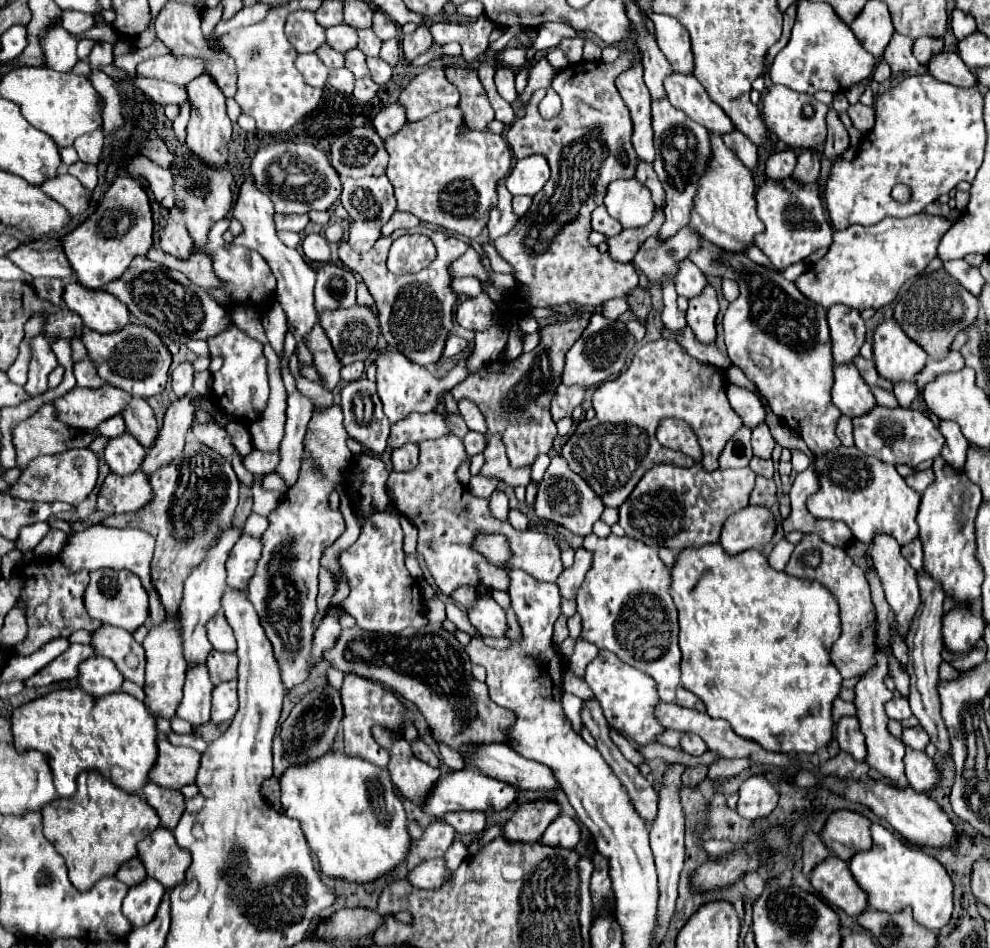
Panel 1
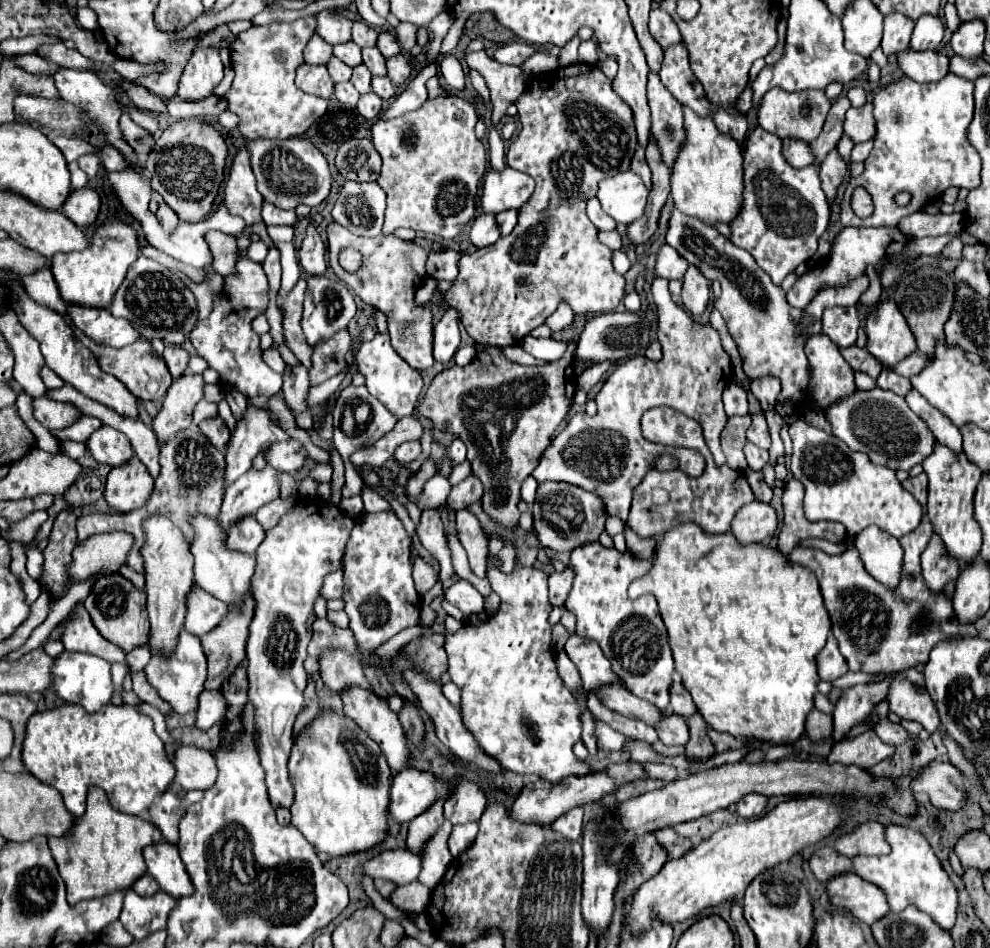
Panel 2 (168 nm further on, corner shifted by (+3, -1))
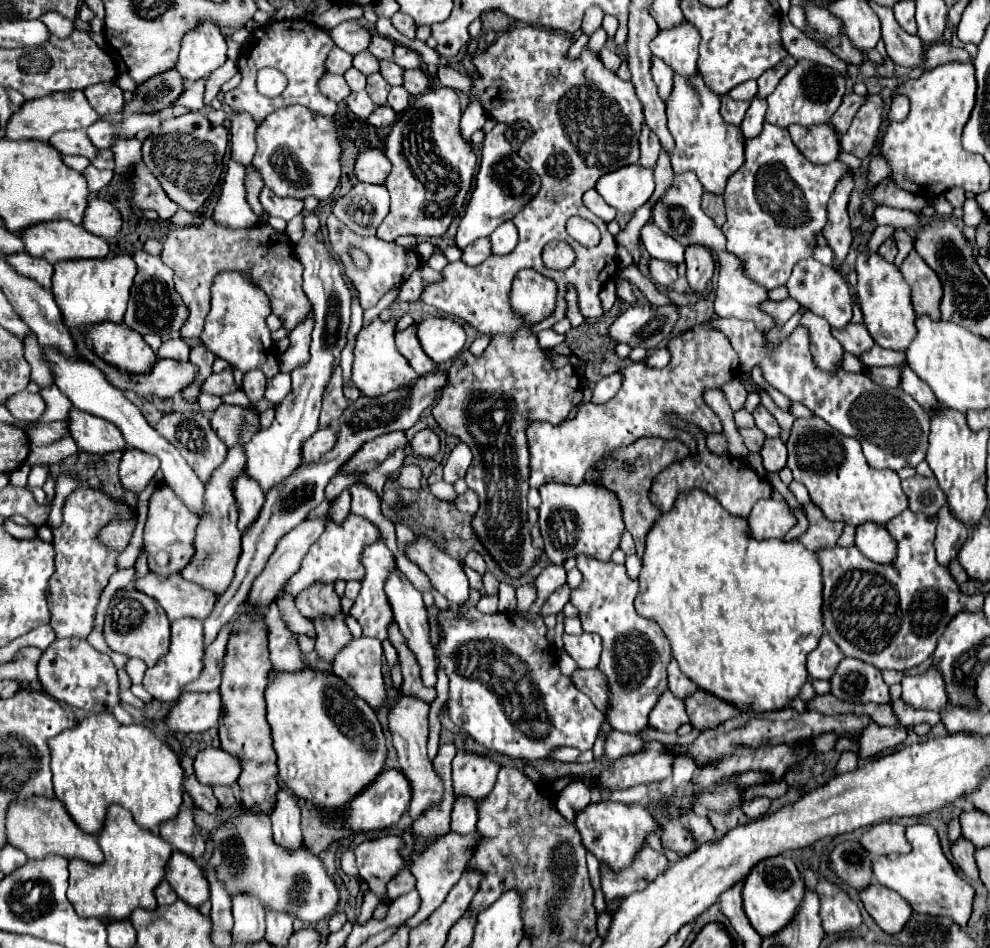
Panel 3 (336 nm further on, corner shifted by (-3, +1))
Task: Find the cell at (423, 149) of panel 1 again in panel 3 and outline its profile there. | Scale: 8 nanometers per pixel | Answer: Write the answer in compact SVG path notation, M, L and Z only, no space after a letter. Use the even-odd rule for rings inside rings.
M436 88L426 94L416 96L410 106L400 114L400 118L390 126L386 134L386 156L392 162L392 172L386 178L384 186L390 192L392 204L390 212L380 224L376 236L380 240L396 240L402 234L412 236L426 236L426 238L440 238L446 234L448 226L456 216L464 214L468 194L472 188L472 178L478 166L476 152L468 140L460 134L460 118L462 118L462 102L456 90L452 88Z

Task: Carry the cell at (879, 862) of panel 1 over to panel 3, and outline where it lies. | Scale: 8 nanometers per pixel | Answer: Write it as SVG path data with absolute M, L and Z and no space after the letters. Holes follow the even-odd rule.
M914 824L914 826L908 826L906 828L906 840L910 842L912 846L912 852L910 854L904 854L904 856L880 856L872 862L872 872L874 872L874 880L878 884L884 884L886 888L898 892L914 912L920 912L920 914L934 914L934 916L948 916L952 918L960 928L966 928L966 922L970 918L970 912L972 912L972 898L974 898L974 888L962 880L956 872L954 872L954 866L948 862L948 858L944 856L942 848L940 848L940 842L938 842L938 836L936 836L936 830L932 826L926 826L926 824Z

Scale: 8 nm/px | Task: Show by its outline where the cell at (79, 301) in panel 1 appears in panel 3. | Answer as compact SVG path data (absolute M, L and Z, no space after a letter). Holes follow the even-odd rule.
M98 322L86 328L86 334L92 340L94 352L118 368L126 372L140 374L148 372L156 362L156 354L144 342L142 334L128 328L126 324L114 322Z

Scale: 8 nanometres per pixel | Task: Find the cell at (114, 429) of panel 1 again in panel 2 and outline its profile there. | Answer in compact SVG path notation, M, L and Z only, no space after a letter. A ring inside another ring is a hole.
M84 416L78 418L78 422L74 422L74 426L68 426L66 430L56 430L52 432L52 436L60 442L64 440L76 440L76 442L86 442L86 438L90 438L90 434L94 430L98 430L102 426L102 422L94 416Z

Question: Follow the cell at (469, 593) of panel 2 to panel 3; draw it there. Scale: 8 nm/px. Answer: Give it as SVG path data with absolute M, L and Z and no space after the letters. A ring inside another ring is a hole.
M420 534L418 540L408 546L406 554L430 576L434 588L444 594L450 604L464 604L468 600L470 584L460 562L440 550L432 538Z

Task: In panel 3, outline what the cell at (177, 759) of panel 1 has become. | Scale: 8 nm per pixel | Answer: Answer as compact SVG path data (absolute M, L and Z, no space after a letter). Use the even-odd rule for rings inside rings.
M204 748L194 758L194 772L200 784L232 786L238 780L242 768L240 760L236 760L228 752L222 752L222 748Z

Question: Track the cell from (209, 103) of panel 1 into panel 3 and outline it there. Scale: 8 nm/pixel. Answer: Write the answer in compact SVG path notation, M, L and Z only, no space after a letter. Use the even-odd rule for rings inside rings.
M210 22L200 24L200 28L194 28L184 36L180 58L176 64L176 70L184 78L184 84L192 84L196 80L202 80L210 76L216 68L220 68L226 62L226 42L220 32Z

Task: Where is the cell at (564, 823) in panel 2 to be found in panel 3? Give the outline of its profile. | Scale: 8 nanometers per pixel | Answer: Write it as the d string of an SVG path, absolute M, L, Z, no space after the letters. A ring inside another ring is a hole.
M572 782L568 788L564 788L564 792L556 800L558 812L570 824L574 824L576 814L580 810L584 810L588 804L590 804L590 788L586 784L582 784L582 782Z

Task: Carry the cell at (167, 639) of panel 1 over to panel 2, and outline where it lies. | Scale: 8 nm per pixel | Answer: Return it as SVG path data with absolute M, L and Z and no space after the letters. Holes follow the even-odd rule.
M154 514L142 522L142 530L146 536L146 542L142 546L142 556L144 556L144 576L146 576L146 594L148 594L148 614L150 614L150 624L152 624L152 634L150 634L150 646L162 650L164 654L170 654L170 650L176 644L178 632L184 628L184 618L186 618L186 594L190 592L190 586L194 582L194 556L190 554L190 546L178 526L174 526L166 516Z

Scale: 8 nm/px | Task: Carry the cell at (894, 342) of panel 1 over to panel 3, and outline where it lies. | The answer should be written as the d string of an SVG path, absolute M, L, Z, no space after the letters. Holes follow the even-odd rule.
M864 252L856 260L856 272L858 272L858 302L864 312L864 324L874 338L874 342L882 348L890 350L908 350L908 344L912 342L912 336L916 336L916 316L910 302L908 284L904 284L904 278L900 270L880 258L878 254L866 256Z

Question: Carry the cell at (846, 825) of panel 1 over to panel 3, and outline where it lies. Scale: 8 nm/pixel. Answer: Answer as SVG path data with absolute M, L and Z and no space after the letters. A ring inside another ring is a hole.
M896 822L874 824L872 828L868 828L862 834L860 844L864 850L868 850L874 856L908 854L910 852L910 844L904 838L904 826L896 824Z

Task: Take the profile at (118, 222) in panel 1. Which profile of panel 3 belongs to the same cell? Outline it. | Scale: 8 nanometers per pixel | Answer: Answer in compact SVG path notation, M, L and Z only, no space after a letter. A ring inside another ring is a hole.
M120 252L112 258L88 258L88 260L82 258L82 260L56 262L52 276L52 294L62 310L66 326L82 328L104 320L122 322L134 276L136 276L136 262L128 252Z

